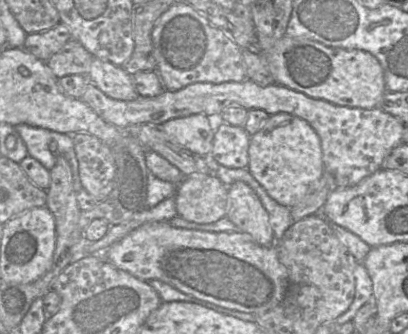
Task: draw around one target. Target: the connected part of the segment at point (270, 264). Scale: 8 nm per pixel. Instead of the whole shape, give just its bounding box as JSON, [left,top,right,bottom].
[106,222,289,315]

